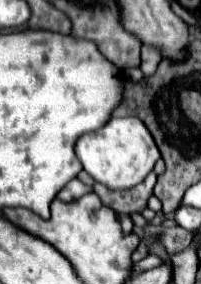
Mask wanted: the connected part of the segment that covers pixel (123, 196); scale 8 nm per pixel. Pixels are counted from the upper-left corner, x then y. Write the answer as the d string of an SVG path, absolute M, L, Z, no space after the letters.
M151 173L141 185L127 189L127 191L113 191L107 189L105 185L95 183L93 191L99 195L101 203L109 209L113 209L117 215L133 215L133 213L141 213L147 207L147 199L153 195L153 187L155 187L155 173Z

